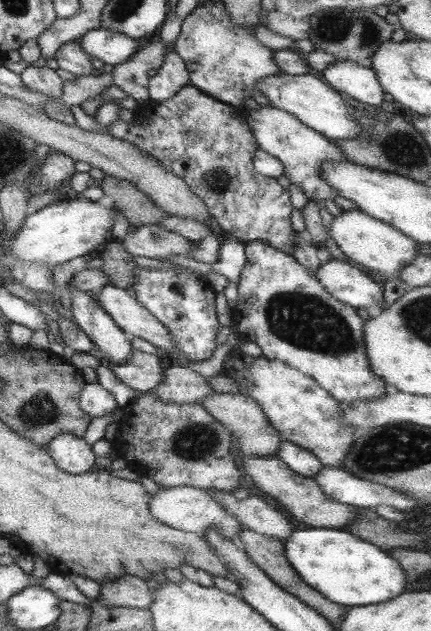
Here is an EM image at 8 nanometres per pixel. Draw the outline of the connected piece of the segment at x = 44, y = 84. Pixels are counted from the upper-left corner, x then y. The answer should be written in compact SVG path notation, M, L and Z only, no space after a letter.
M45 63L30 64L21 75L24 83L32 91L52 96L54 100L63 98L65 80L58 76L56 70L52 70Z

